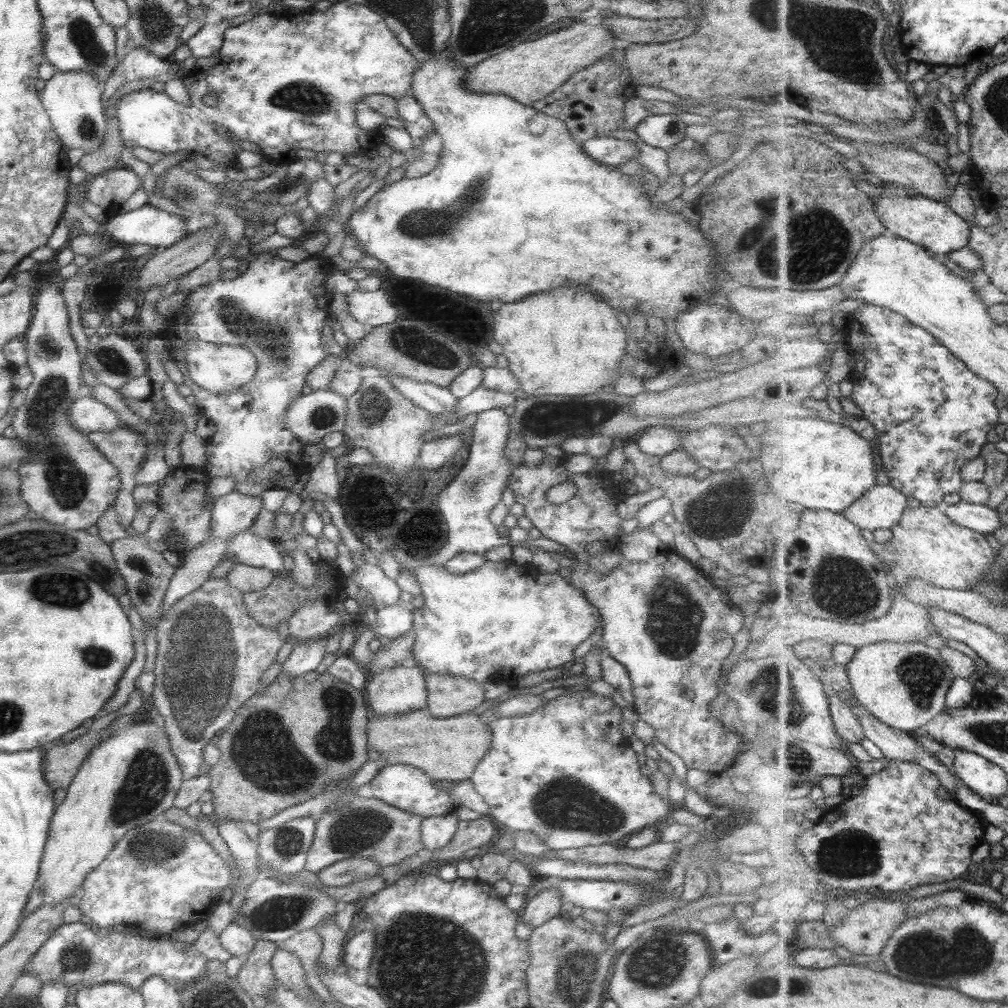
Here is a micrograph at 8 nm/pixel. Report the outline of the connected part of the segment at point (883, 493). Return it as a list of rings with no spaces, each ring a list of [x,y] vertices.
[[[891,484],[875,486],[859,498],[844,515],[863,530],[892,529],[909,507],[909,498]]]

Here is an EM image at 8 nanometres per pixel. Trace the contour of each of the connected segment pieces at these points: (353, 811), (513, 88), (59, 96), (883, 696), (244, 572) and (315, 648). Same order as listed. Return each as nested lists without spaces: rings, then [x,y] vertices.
[[[355,796],[344,806],[332,811],[323,811],[314,821],[314,835],[312,843],[307,849],[304,869],[310,873],[318,873],[322,868],[333,864],[345,858],[353,856],[364,856],[372,858],[379,867],[387,867],[397,865],[403,858],[409,858],[422,849],[420,839],[420,822],[422,818],[403,812],[399,808],[389,806],[385,802],[371,798]]]
[[[579,19],[568,28],[551,32],[537,40],[519,42],[474,64],[465,75],[465,90],[475,94],[503,94],[529,106],[561,86],[574,72],[603,58],[615,47],[615,36],[600,20]]]
[[[80,70],[56,72],[45,81],[41,94],[38,94],[41,106],[47,113],[51,130],[60,145],[67,151],[79,148],[83,154],[97,151],[102,145],[106,117],[103,115],[99,80]]]
[[[881,642],[858,649],[848,664],[853,695],[879,721],[912,733],[946,709],[946,696],[957,678],[941,650],[925,642]]]
[[[236,564],[225,576],[225,581],[227,581],[227,585],[231,585],[231,589],[235,588],[239,592],[245,593],[255,592],[269,586],[273,578],[275,578],[275,574],[270,571]]]
[[[325,639],[294,645],[290,654],[280,664],[280,672],[293,678],[314,671],[324,655],[324,645]]]

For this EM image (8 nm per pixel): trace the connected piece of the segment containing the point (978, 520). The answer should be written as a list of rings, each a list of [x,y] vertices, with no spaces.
[[[961,500],[953,506],[943,504],[941,508],[951,518],[951,521],[980,533],[992,534],[993,530],[1002,526],[999,513],[983,504]]]

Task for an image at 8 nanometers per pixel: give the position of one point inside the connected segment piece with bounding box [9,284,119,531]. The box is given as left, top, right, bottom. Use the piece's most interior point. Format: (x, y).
(65, 480)

